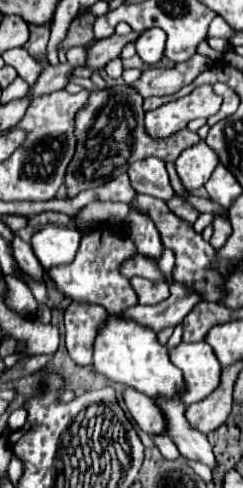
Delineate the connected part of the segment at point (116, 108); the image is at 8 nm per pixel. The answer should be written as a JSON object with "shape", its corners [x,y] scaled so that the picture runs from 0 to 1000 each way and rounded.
{"shape":[[[477,174],[436,178],[370,191],[362,215],[313,232],[313,314],[272,346],[263,379],[280,404],[313,404],[321,395],[412,383],[469,363],[527,350],[527,342],[551,330],[601,326],[601,322],[650,322],[667,330],[724,330],[724,322],[823,289],[823,281],[774,264],[749,264],[741,273],[716,273],[708,281],[609,281],[593,273],[593,223],[584,223],[584,199],[543,182],[535,174]]]}

